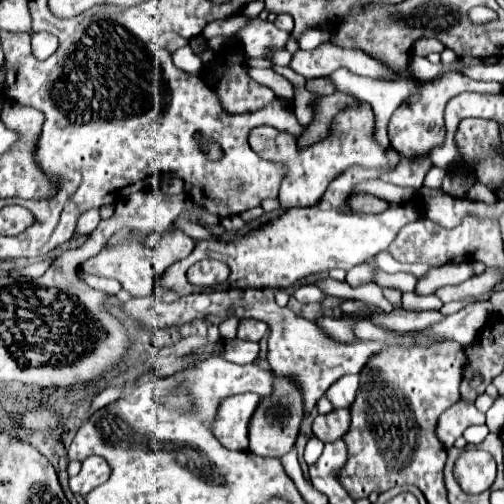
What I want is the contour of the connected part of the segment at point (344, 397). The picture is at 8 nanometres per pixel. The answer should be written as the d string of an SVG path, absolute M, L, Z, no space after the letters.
M343 376L335 384L331 384L325 396L333 404L333 410L341 410L349 408L355 402L357 390L359 390L359 376Z

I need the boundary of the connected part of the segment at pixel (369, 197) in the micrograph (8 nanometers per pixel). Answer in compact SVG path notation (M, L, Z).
M355 194L353 206L357 206L357 210L365 210L365 212L385 212L391 204L373 194Z

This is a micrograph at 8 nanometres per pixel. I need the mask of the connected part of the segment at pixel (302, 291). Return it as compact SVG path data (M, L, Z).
M303 284L303 286L299 286L293 296L295 296L299 302L303 302L303 304L323 302L323 300L325 300L325 294L323 294L315 284Z

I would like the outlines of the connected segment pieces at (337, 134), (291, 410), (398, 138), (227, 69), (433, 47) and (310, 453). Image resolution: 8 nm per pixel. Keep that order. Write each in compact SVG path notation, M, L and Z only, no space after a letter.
M359 102L353 110L343 110L333 120L333 132L325 142L313 144L305 150L297 150L295 138L291 134L279 132L273 126L257 126L249 132L249 146L265 160L277 162L287 168L285 182L281 184L279 202L283 208L295 206L313 206L325 194L329 182L337 178L337 174L353 164L359 166L385 166L387 158L383 148L373 140L373 112L367 102Z
M275 380L273 394L269 398L261 398L261 406L257 408L257 414L253 414L253 422L249 424L249 450L259 456L279 458L295 444L301 424L301 394L297 394L297 390L289 386L289 382Z
M447 74L445 78L439 78L435 82L427 82L417 86L417 92L411 94L401 108L397 108L391 116L389 122L389 140L391 140L391 148L405 156L405 158L423 158L429 156L435 148L439 148L445 142L445 120L443 120L443 112L447 102L457 96L463 90L473 90L473 92L501 92L501 84L499 82L477 82L471 80L463 74Z
M233 16L233 18L225 18L225 20L217 20L217 22L211 22L205 26L203 30L203 38L215 38L215 36L223 36L225 38L225 48L219 50L215 54L215 60L207 66L201 68L201 76L205 78L205 82L209 84L209 88L215 92L215 96L219 98L223 110L227 112L237 112L237 114L243 114L243 112L251 112L251 110L257 110L259 106L265 106L269 104L275 94L273 90L257 84L251 76L249 76L249 64L247 64L247 58L241 50L241 40L239 40L239 32L243 26L247 26L249 18L247 16Z
M419 38L415 44L413 44L413 54L417 56L427 56L431 52L441 52L445 46L437 40L437 38Z
M312 436L304 449L304 459L310 466L316 463L324 448L324 443L317 437Z

